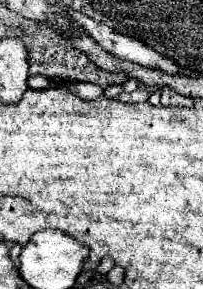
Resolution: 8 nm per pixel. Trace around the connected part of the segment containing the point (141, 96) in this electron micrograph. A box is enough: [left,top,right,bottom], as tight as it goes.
[118,88,150,102]

